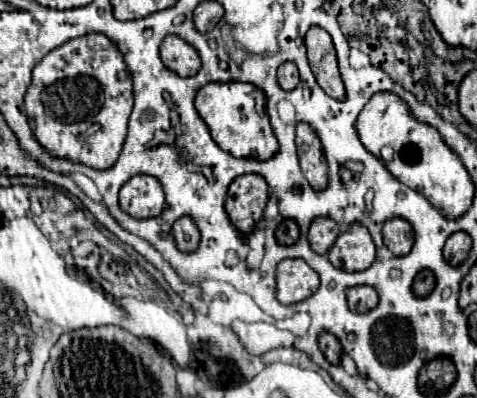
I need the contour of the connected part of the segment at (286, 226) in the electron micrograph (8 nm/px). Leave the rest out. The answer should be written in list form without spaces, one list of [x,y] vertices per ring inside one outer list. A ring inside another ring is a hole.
[[[284,219],[276,229],[276,239],[282,245],[292,245],[298,239],[298,235],[300,235],[300,229],[294,219]]]

